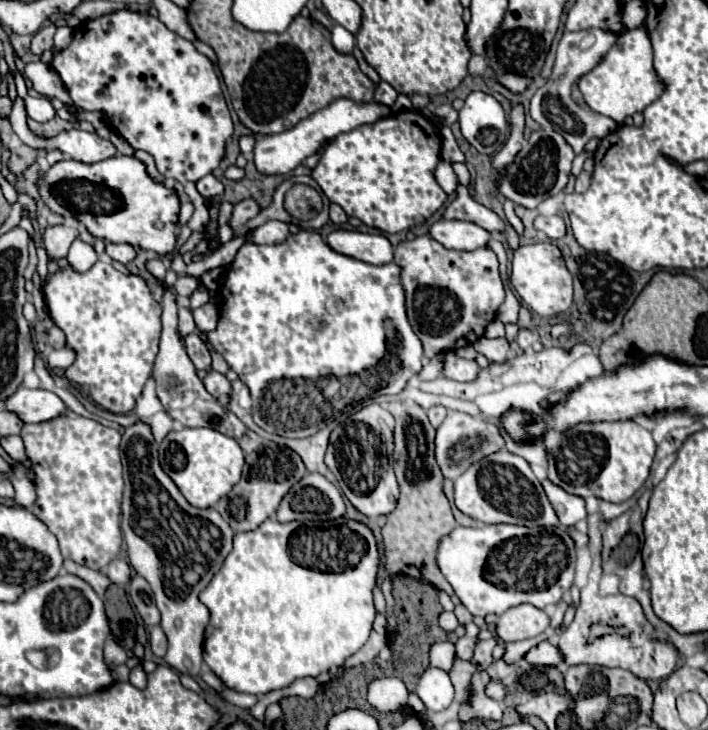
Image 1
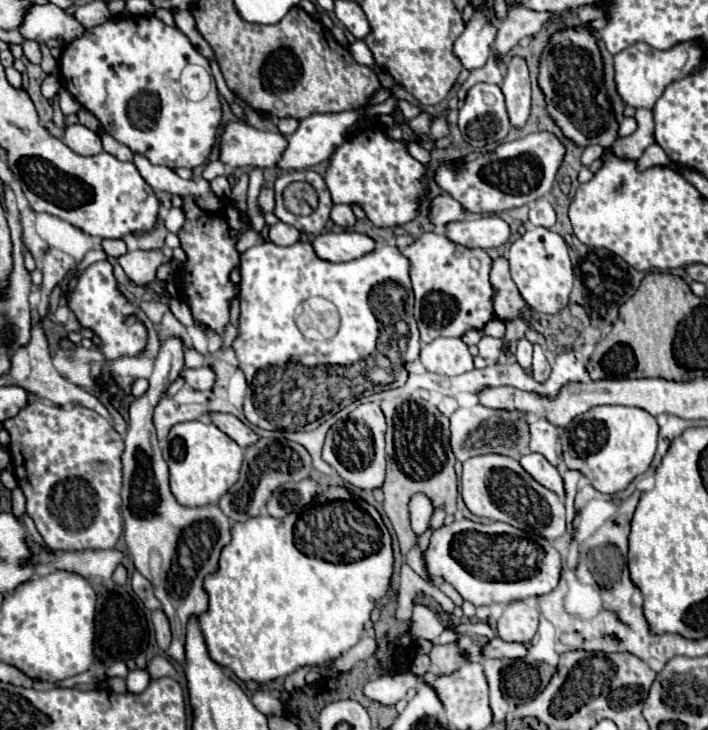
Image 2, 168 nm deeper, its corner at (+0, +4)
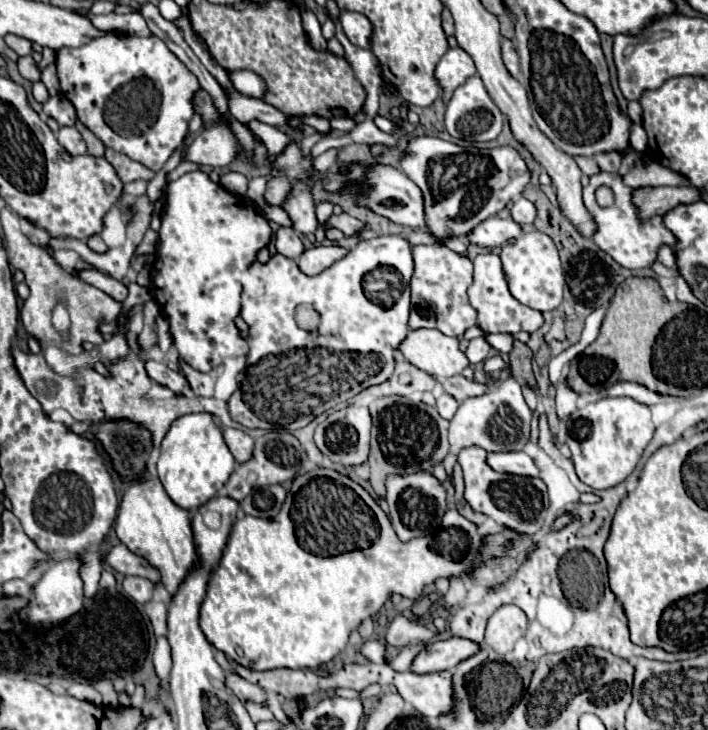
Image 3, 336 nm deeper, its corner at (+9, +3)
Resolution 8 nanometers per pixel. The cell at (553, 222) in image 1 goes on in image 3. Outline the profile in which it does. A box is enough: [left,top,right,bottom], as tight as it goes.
[511,198,537,226]

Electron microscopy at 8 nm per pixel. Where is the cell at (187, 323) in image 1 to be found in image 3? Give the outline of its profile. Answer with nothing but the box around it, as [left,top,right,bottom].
[115,472,197,594]

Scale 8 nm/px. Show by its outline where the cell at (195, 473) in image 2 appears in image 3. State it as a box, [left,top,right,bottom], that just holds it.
[157,412,235,510]

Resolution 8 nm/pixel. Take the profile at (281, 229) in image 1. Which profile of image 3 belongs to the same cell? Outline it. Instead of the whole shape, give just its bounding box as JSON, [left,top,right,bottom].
[275,228,305,260]

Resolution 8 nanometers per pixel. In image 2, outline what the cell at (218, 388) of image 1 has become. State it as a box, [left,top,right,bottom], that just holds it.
[182,367,216,391]

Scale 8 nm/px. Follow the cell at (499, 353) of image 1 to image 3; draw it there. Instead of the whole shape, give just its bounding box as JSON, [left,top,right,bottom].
[465,336,491,364]

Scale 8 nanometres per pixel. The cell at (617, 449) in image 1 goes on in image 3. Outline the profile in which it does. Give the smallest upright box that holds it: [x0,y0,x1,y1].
[567,398,653,488]

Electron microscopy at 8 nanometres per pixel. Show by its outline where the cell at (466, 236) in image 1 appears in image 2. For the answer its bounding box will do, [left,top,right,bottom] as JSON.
[446,215,510,249]

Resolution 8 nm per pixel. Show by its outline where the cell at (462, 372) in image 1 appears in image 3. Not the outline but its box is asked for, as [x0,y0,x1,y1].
[399,328,469,378]

